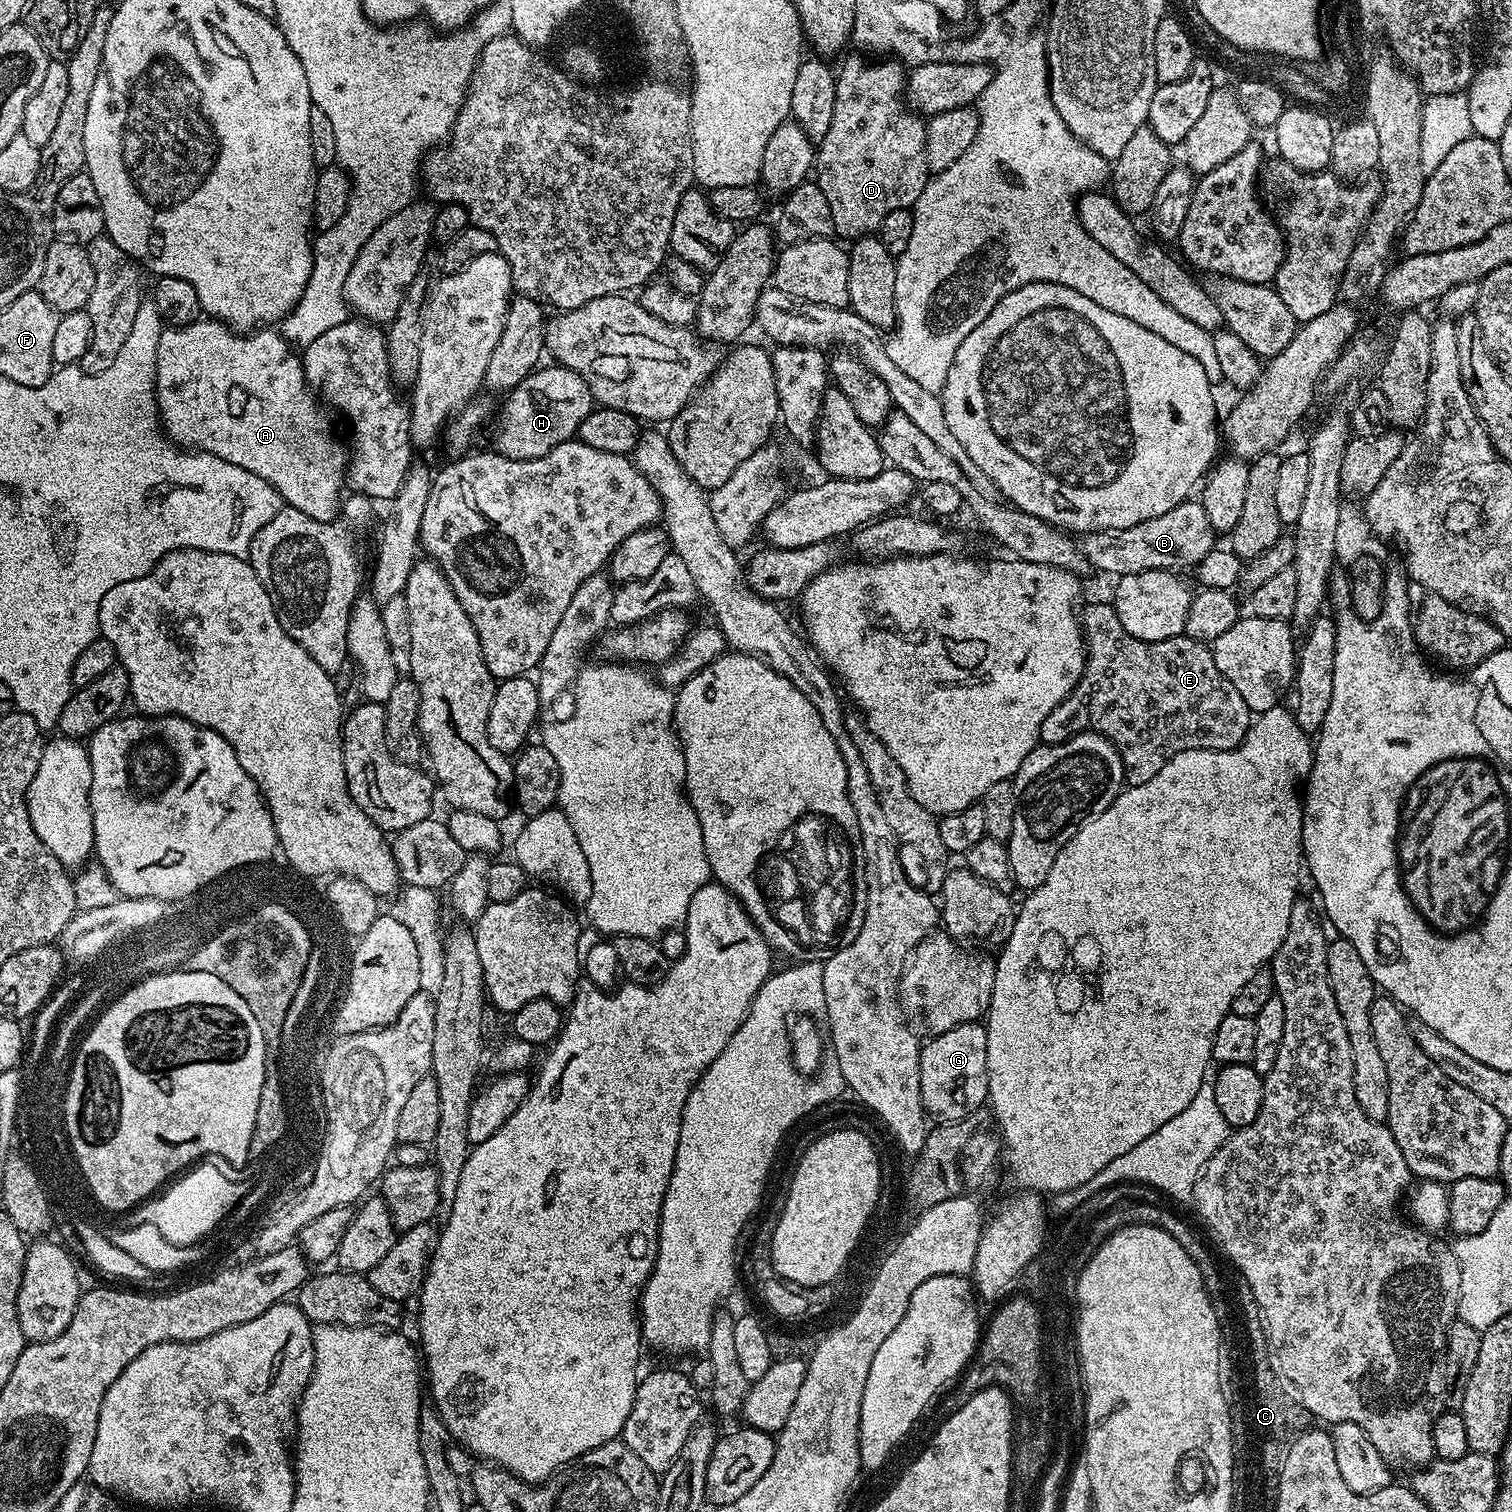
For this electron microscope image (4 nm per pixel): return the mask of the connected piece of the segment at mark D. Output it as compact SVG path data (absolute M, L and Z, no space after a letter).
M867 55L847 56L843 57L844 65L838 68L836 77L834 119L830 130L826 130L826 138L819 140L814 152L814 182L826 194L826 202L830 202L835 235L845 236L845 241L851 242L859 236L873 235L882 226L886 214L899 208L911 209L928 184L930 173L926 162L925 121L906 103L905 65L896 58L880 58L875 64L867 60L872 59Z

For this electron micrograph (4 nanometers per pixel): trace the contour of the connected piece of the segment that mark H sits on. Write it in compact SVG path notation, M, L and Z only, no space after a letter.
M537 367L503 397L504 405L501 408L499 405L496 429L492 432L491 447L498 455L515 460L545 456L554 446L573 439L582 422L592 413L592 391L584 379L569 368L544 367Z

